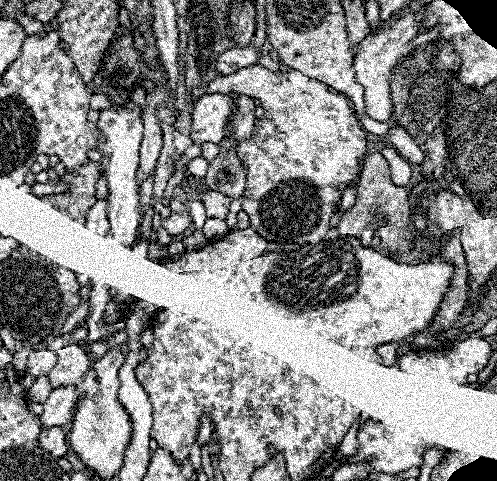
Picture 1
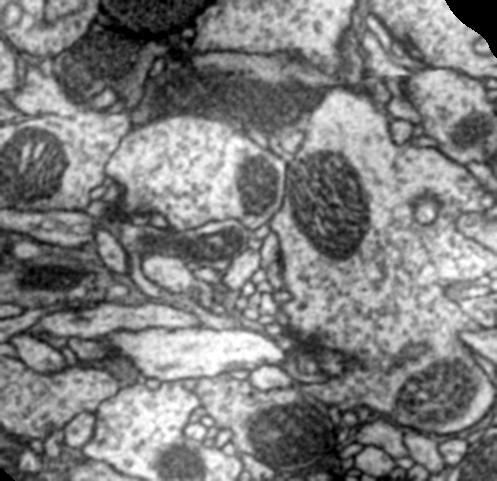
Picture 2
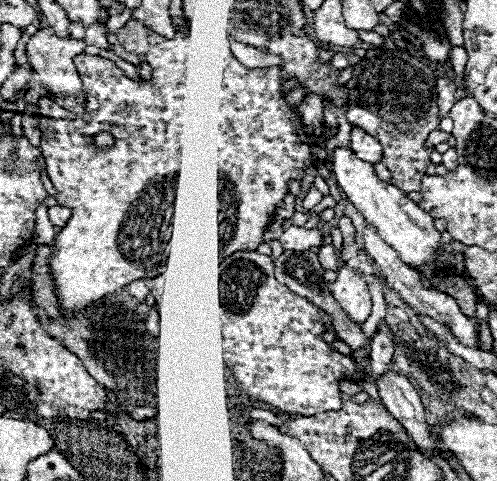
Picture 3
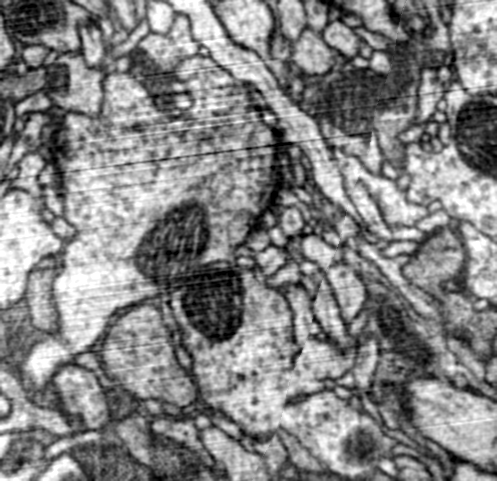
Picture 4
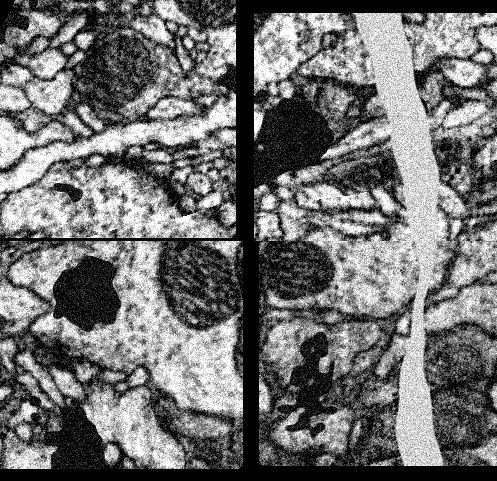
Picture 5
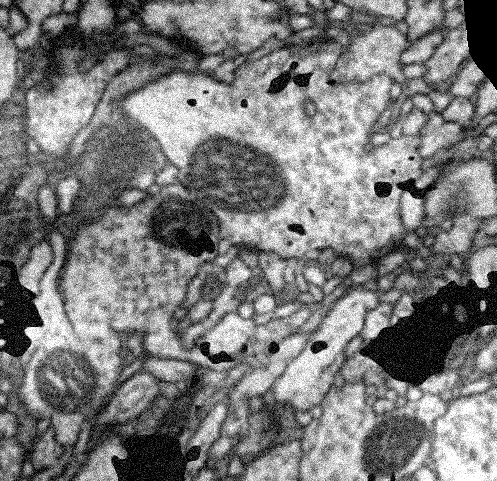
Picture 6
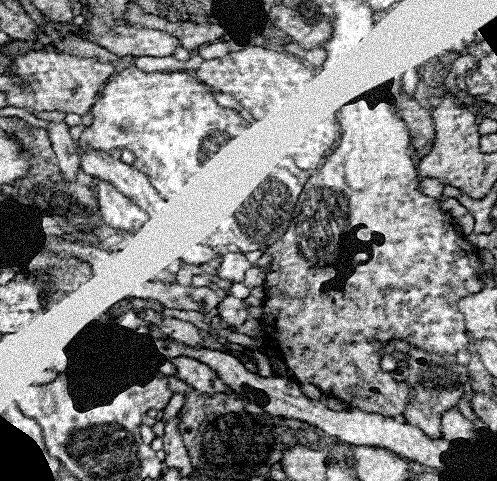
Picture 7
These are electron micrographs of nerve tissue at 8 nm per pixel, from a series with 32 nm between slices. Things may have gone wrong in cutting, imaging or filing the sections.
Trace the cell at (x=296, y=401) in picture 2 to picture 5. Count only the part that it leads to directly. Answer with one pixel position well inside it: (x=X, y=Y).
(x=127, y=71)

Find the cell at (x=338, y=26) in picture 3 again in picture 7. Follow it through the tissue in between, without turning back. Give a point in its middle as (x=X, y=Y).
(x=301, y=463)

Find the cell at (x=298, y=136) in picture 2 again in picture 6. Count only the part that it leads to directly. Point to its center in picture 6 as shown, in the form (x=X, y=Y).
(x=166, y=178)

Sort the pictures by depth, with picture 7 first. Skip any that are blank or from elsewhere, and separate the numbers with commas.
7, 4, 5, 1, 6, 3, 2

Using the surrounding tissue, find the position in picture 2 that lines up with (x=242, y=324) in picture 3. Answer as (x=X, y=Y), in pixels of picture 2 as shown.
(x=228, y=158)

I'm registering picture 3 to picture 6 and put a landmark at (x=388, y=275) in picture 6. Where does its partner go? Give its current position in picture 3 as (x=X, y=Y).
(x=323, y=128)

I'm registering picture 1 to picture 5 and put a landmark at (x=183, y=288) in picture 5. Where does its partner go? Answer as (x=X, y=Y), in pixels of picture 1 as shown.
(x=316, y=287)

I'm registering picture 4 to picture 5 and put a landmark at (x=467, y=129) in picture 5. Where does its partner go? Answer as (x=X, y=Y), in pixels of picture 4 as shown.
(x=455, y=364)

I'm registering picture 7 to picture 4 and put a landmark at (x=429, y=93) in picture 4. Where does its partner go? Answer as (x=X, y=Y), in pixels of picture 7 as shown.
(x=176, y=454)

